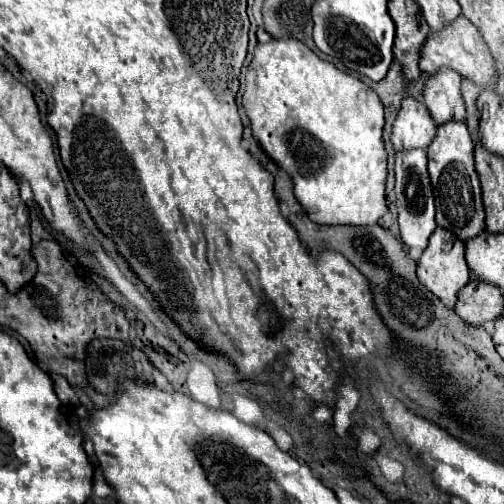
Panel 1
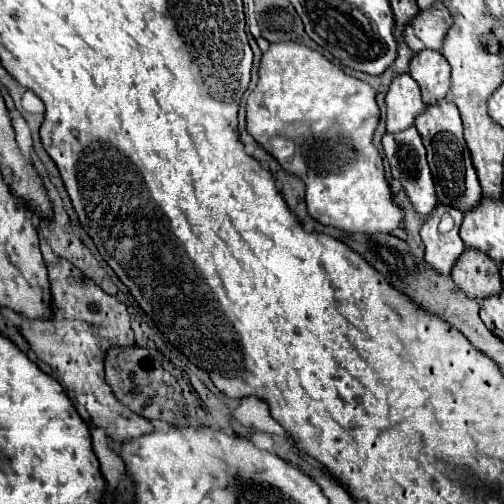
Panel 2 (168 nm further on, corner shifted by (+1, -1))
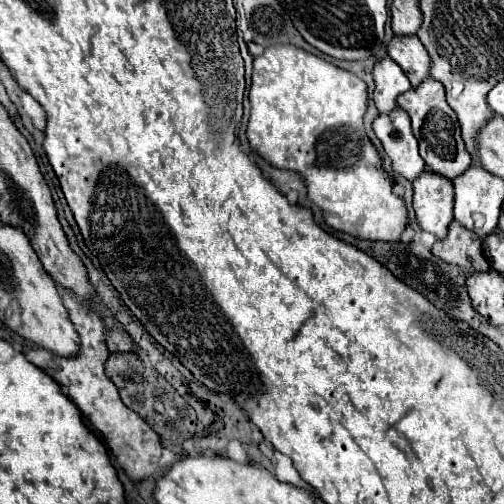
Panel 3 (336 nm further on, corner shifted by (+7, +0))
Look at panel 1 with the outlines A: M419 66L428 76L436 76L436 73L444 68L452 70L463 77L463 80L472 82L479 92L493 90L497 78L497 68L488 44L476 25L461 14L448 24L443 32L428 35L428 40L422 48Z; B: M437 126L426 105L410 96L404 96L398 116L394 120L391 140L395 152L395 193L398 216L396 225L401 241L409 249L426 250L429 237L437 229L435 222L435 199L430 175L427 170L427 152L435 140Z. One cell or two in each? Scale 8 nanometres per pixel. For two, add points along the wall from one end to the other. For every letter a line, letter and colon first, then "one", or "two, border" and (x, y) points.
A: one
B: two, border (425, 151), (421, 148), (413, 148), (409, 151), (397, 153)

